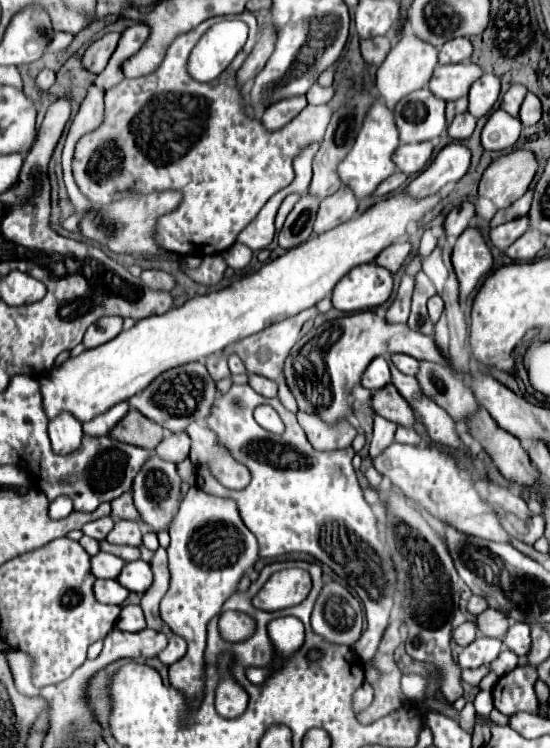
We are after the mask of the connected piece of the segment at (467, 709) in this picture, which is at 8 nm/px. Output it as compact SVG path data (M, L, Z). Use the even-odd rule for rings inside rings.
M468 700L466 706L462 708L462 722L460 722L460 726L462 726L464 730L468 730L468 732L472 732L472 720L474 720L474 714L476 714L474 704L472 704L472 700Z

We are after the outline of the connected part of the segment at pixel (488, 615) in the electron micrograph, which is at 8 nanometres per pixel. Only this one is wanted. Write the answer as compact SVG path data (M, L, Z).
M488 608L484 610L478 618L476 618L476 624L478 624L478 630L484 634L484 636L490 636L490 638L500 638L506 636L508 628L510 628L510 620L504 616L504 612L498 612L494 608Z

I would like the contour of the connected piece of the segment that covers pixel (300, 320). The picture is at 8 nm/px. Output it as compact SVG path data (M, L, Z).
M308 308L308 310L296 314L296 316L288 318L288 320L282 320L280 324L272 324L272 326L268 326L266 330L262 330L262 332L258 332L258 334L254 334L254 336L248 336L248 338L244 338L244 340L240 340L238 344L228 346L224 352L226 352L226 354L236 352L236 354L242 358L242 362L246 364L246 370L248 370L250 374L260 374L260 376L264 376L264 378L276 380L276 378L282 374L282 366L284 366L286 356L290 354L292 346L296 344L296 340L298 340L298 336L300 336L302 324L304 324L306 320L314 318L314 316L316 316L316 308Z

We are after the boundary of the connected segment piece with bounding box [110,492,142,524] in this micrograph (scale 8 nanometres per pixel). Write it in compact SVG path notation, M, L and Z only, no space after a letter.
M132 492L122 494L118 500L112 500L110 504L112 504L114 520L132 520L132 522L142 524L142 518L138 516L138 510L134 508L134 502L132 502Z

